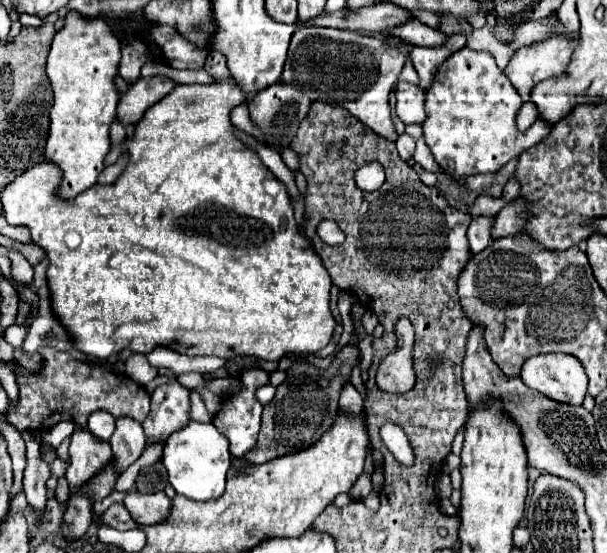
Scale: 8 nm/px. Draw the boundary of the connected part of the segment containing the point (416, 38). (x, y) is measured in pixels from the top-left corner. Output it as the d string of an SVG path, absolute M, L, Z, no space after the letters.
M410 20L410 24L404 24L402 28L396 28L394 32L388 32L388 34L398 36L398 38L406 40L408 44L428 46L428 48L436 48L446 42L446 34L422 24L420 20Z

